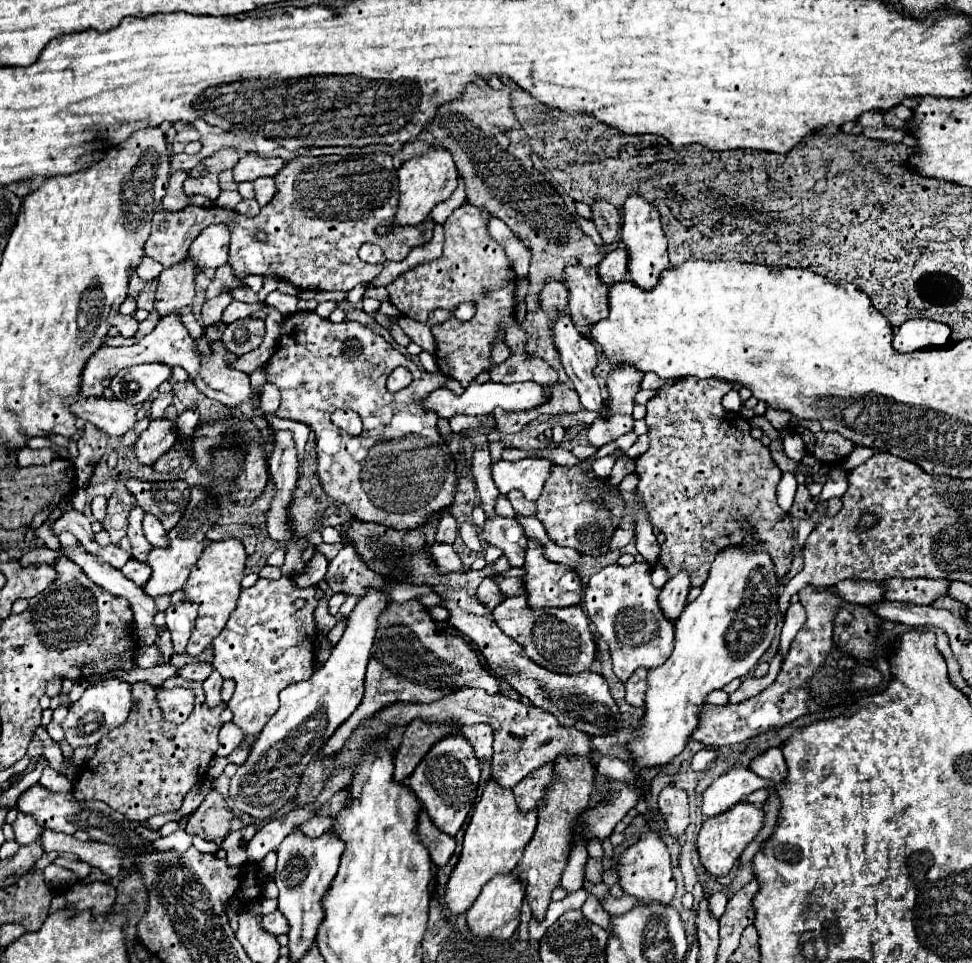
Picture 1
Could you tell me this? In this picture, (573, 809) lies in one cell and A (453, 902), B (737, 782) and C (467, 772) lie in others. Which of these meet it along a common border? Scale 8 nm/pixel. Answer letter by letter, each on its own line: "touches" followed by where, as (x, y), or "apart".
A: touches (530, 839)
B: apart
C: apart

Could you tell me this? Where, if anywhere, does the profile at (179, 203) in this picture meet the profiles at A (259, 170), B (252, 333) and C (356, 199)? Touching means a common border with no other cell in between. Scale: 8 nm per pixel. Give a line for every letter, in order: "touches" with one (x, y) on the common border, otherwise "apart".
A: apart
B: apart
C: touches (175, 211)

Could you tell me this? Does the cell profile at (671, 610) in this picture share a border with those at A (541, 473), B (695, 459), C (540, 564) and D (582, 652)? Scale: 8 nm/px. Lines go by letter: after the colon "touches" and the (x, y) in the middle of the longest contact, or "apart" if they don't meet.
A: apart
B: touches (688, 576)
C: apart
D: apart

